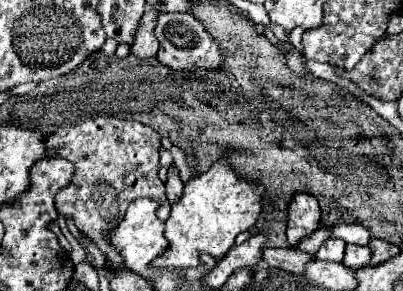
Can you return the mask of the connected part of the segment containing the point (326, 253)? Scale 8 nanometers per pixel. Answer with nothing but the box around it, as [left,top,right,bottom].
[316,238,346,262]

